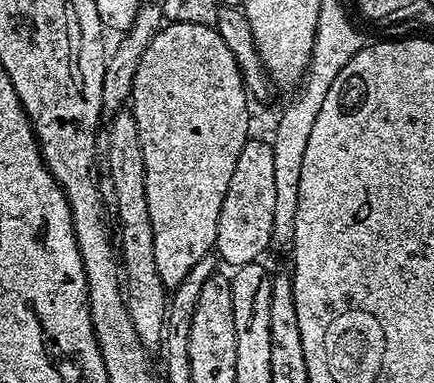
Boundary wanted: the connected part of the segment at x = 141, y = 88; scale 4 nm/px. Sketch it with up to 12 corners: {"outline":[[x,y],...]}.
{"outline":[[166,23],[130,92],[156,268],[214,249],[251,136],[214,27]]}

